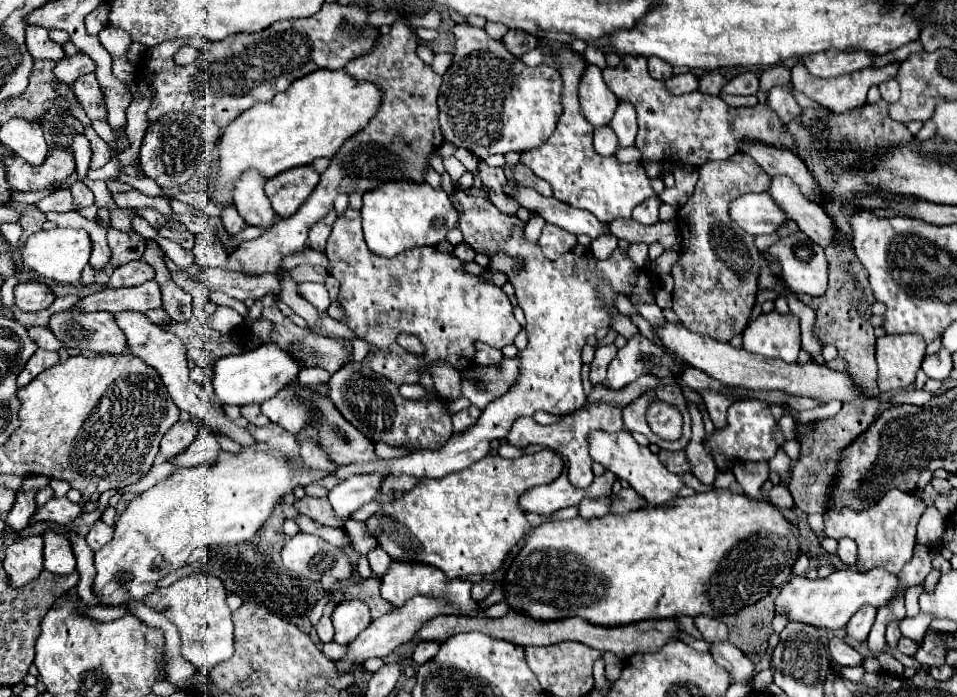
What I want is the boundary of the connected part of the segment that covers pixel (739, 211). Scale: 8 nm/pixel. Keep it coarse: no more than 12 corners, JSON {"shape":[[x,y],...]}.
{"shape":[[768,193],[740,195],[730,219],[750,235],[770,235],[786,219]]}

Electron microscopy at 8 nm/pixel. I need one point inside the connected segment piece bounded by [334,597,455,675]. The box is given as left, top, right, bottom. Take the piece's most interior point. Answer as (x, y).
(382, 636)

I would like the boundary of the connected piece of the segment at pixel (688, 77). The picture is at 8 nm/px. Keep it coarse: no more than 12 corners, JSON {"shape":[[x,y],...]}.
{"shape":[[694,73],[674,75],[666,81],[672,95],[684,95],[698,89]]}

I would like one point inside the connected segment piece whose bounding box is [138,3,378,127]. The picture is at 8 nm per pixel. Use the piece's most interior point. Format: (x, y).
(229, 77)

